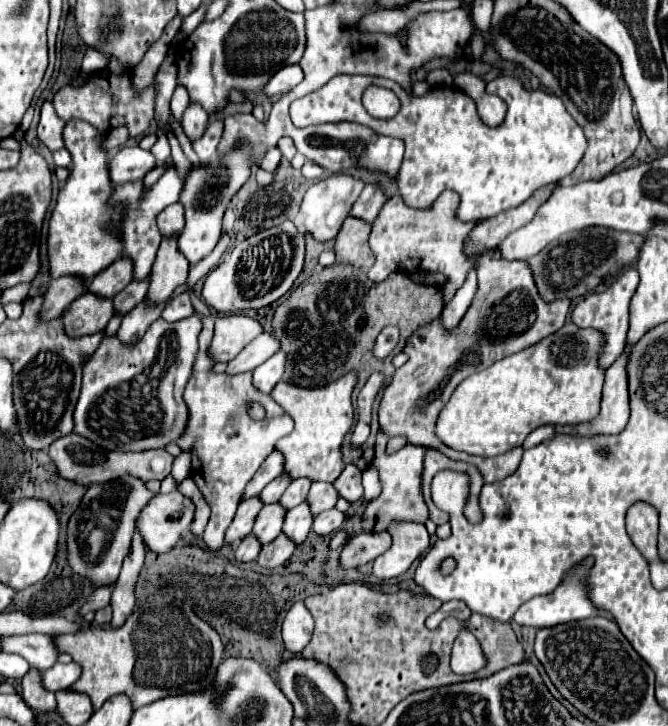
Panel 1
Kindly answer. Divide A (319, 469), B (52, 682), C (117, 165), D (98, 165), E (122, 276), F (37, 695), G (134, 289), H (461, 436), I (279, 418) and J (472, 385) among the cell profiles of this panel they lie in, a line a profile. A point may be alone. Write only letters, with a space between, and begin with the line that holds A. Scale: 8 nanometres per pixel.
A
B
C
D
E
F
G
H J
I

